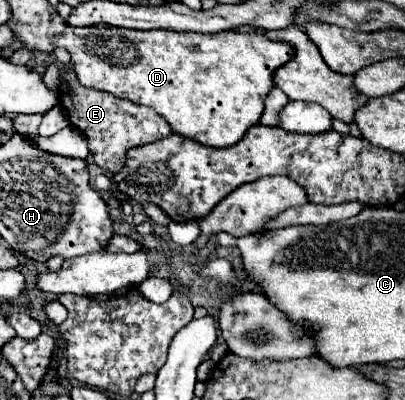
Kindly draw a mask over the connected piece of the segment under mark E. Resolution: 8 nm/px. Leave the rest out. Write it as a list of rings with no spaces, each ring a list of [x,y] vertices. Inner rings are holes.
[[[66,66],[66,70],[62,72],[60,90],[62,90],[60,92],[60,104],[66,108],[70,124],[86,136],[88,150],[92,152],[94,162],[102,170],[108,170],[108,172],[120,170],[124,164],[124,152],[126,150],[130,150],[134,146],[142,146],[142,144],[162,140],[162,138],[172,134],[170,124],[160,114],[156,114],[156,110],[128,102],[128,100],[122,100],[122,98],[116,98],[108,92],[100,92],[100,90],[92,90],[92,88],[82,86],[78,82],[72,66]]]

